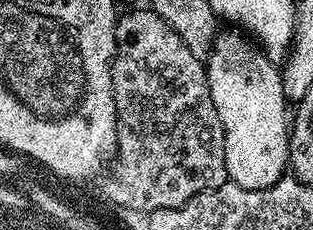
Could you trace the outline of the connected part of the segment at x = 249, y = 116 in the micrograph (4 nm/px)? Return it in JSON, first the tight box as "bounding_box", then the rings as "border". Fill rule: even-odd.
{"bounding_box":[207,30,291,189],"border":[[[225,30],[214,37],[213,47],[207,58],[207,70],[211,101],[219,113],[219,121],[225,130],[228,182],[243,189],[267,189],[275,185],[275,181],[279,181],[289,167],[291,115],[290,112],[285,112],[287,100],[281,85],[281,72],[278,64],[270,59],[256,42],[250,41],[240,30]]]}

